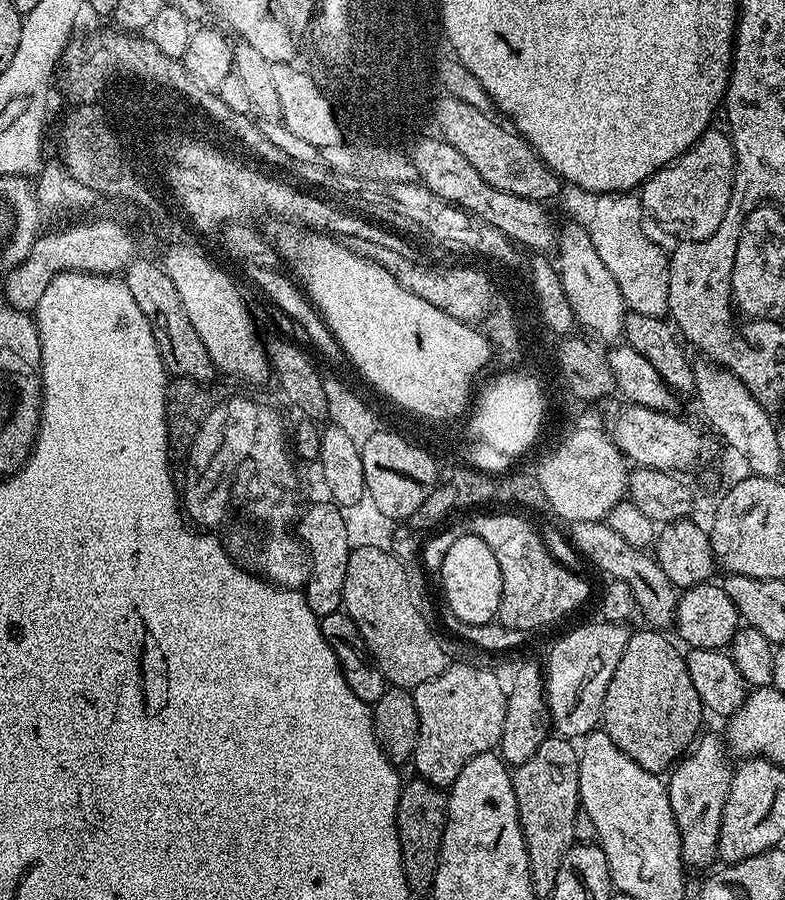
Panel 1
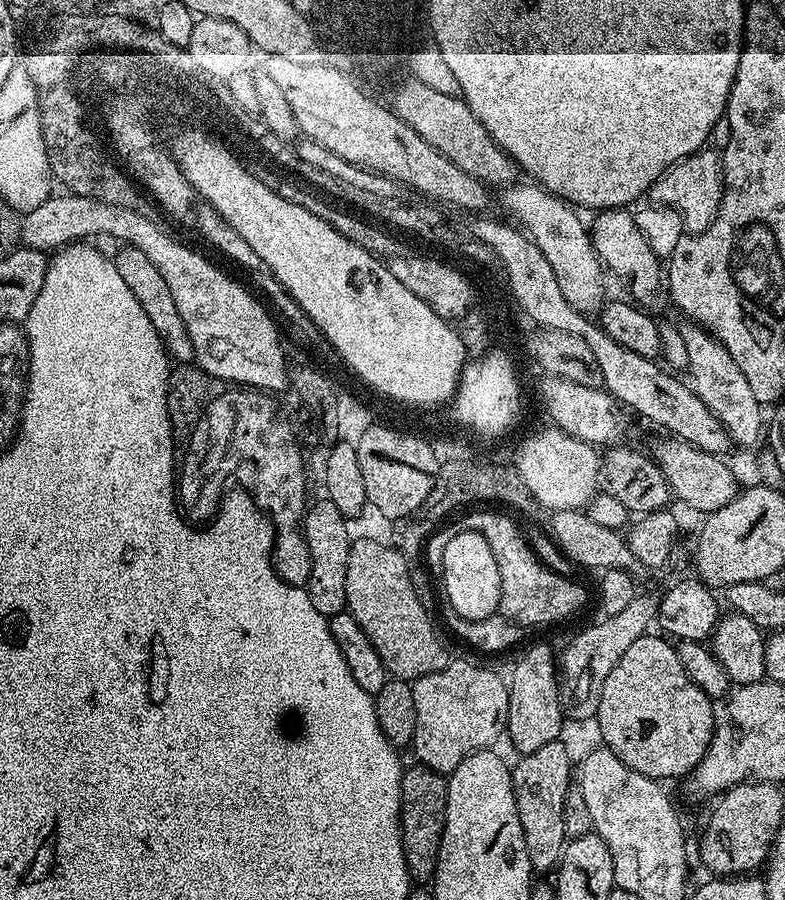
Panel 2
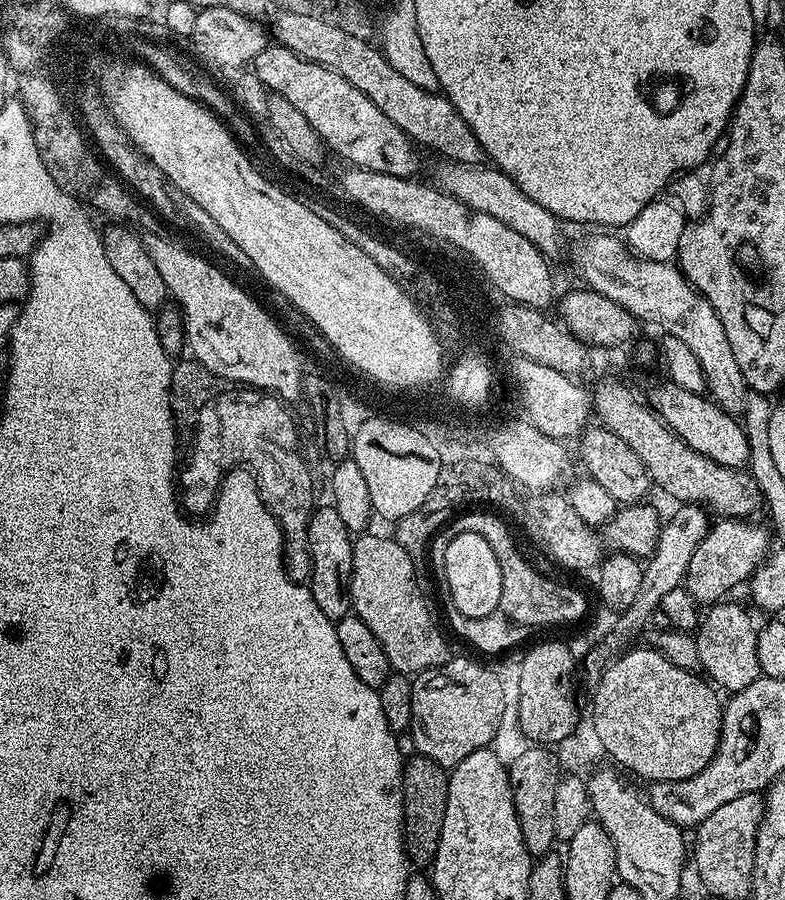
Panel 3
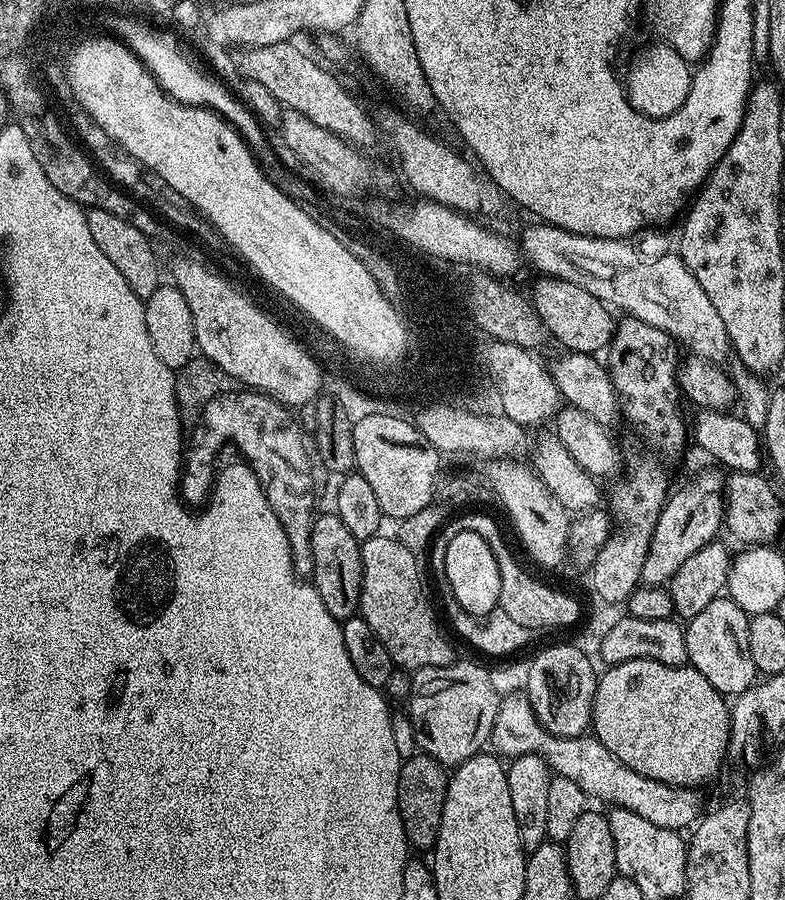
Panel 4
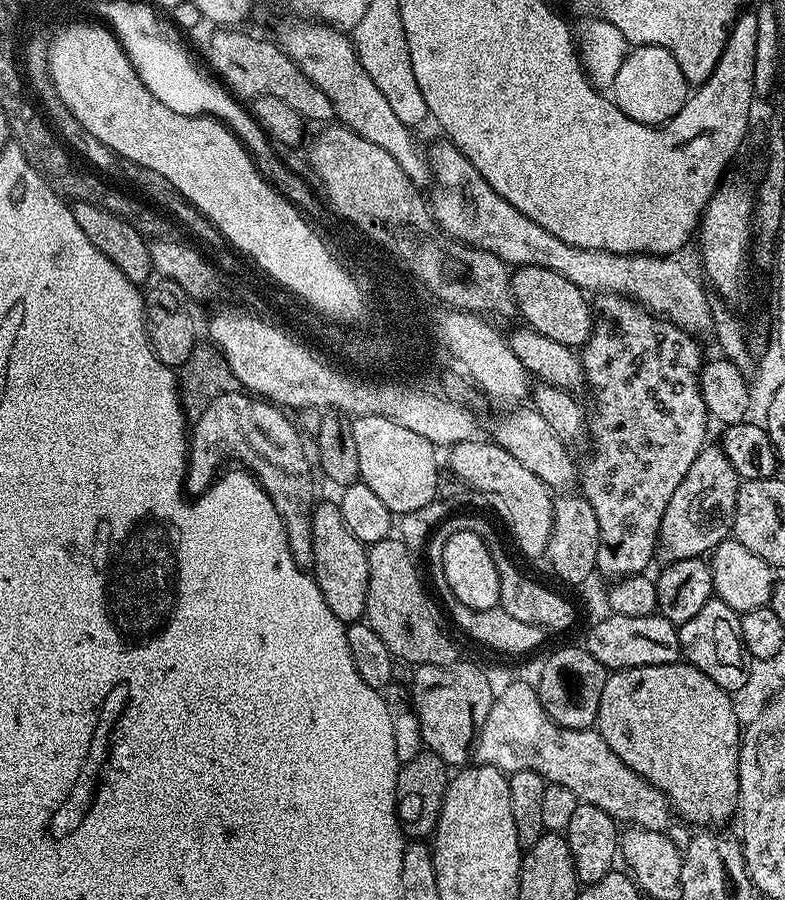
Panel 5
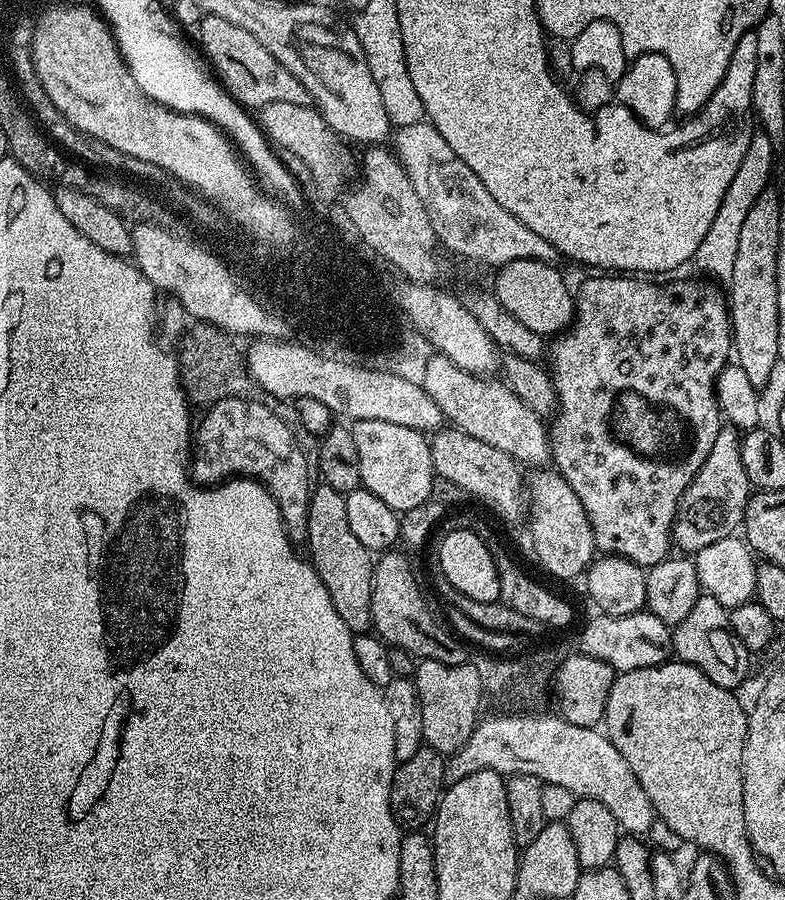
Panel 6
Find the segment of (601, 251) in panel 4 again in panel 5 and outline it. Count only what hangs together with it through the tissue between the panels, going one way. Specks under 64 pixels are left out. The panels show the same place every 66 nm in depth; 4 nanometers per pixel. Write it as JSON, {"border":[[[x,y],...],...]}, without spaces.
{"border":[[[440,138],[430,148],[430,163],[432,180],[436,184],[432,196],[430,192],[432,218],[445,236],[471,248],[486,250],[509,266],[542,266],[554,270],[554,274],[562,274],[562,278],[574,282],[574,286],[583,288],[588,294],[613,292],[616,296],[627,296],[654,315],[676,324],[683,332],[701,334],[713,327],[710,296],[704,293],[705,285],[700,285],[676,258],[595,252],[554,238],[550,230],[542,230],[538,222],[530,222],[526,214],[514,210],[514,206],[498,195],[447,139]]]}

